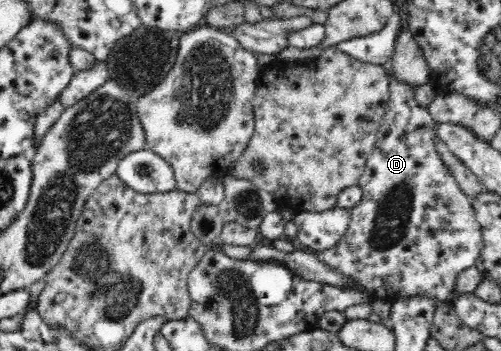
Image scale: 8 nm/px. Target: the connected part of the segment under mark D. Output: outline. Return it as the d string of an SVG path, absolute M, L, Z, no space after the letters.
M388 66L387 69L387 109L376 133L374 149L369 153L357 183L362 190L362 199L349 209L348 229L334 247L320 251L305 247L303 251L356 282L356 287L365 289L374 299L392 304L400 298L426 296L451 303L456 295L457 277L474 266L482 253L483 235L475 216L474 199L460 189L437 152L434 145L437 124L427 109L414 100L416 87L396 79Z

